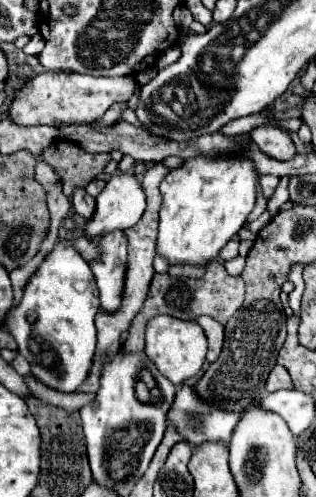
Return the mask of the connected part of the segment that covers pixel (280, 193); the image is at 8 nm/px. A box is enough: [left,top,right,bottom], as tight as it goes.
[267,177,289,217]

